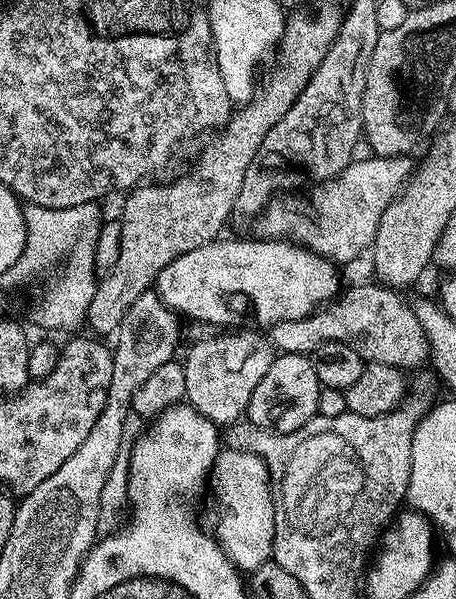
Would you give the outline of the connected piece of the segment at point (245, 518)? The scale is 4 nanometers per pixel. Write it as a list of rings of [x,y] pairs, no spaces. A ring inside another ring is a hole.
[[[221,449],[210,472],[210,495],[216,498],[214,538],[241,572],[251,573],[272,559],[276,510],[272,499],[272,478],[266,461],[249,451]]]

